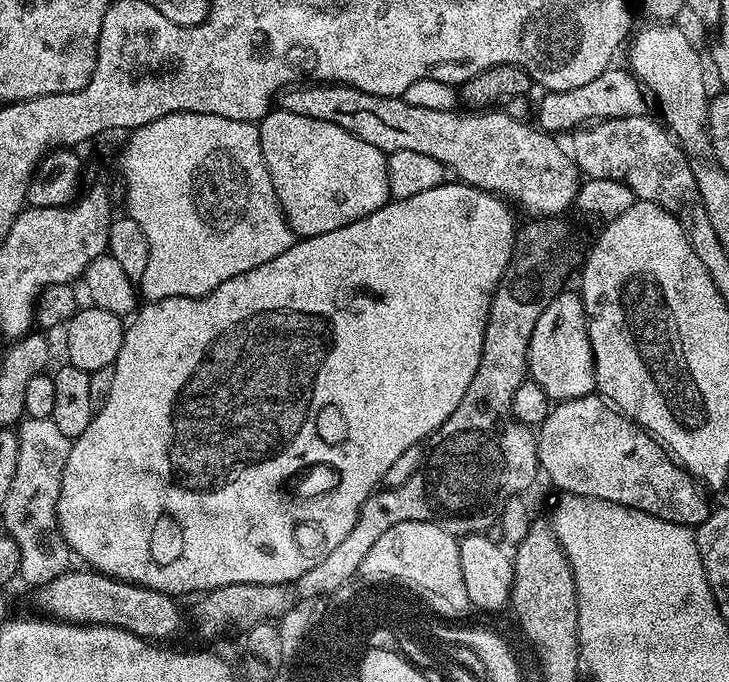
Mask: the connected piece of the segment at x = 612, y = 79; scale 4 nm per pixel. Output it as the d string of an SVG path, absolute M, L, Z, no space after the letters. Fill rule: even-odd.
M609 66L594 82L586 82L586 86L578 86L565 92L544 92L541 95L540 109L535 109L534 120L543 131L549 134L571 133L573 130L597 120L613 120L623 116L644 116L645 93L642 85L627 67Z

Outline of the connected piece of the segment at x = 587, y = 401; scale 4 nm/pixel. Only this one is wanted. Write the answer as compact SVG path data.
M599 395L559 401L549 411L548 417L538 425L536 454L540 458L543 475L545 472L552 479L553 486L561 488L559 491L569 496L589 496L630 506L634 510L642 510L654 518L675 524L698 526L708 517L710 503L704 497L706 492L700 481L685 468L681 468L656 437L617 412Z

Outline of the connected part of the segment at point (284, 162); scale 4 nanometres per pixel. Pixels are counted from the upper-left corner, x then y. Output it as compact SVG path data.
M283 110L269 111L259 121L258 127L262 158L266 158L266 170L270 170L274 194L297 237L330 234L330 230L338 230L338 226L350 226L350 222L358 222L358 218L366 218L366 214L374 214L374 210L388 203L388 156L378 150L378 146L362 142L362 138L342 130L342 126L334 126L334 122L302 118L302 114L290 114Z

